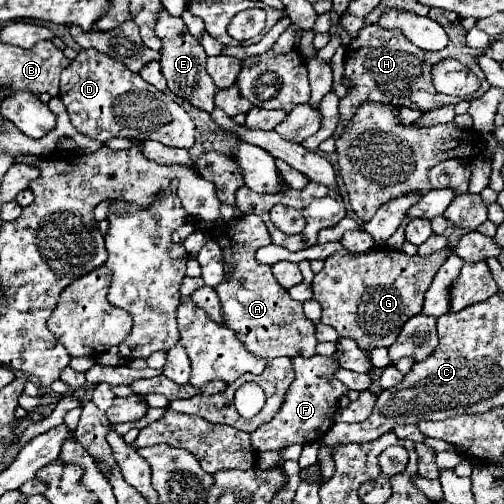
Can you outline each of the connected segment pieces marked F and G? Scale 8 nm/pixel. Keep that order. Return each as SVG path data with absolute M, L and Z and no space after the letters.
M314 355L308 359L294 357L292 367L294 367L294 381L286 391L282 409L270 423L264 423L264 427L252 433L252 445L256 447L256 451L278 451L294 443L320 441L324 433L334 425L334 415L338 411L340 397L350 391L336 379L338 365L334 363L332 357L322 355Z
M450 245L428 257L408 257L388 247L372 247L360 255L346 249L336 251L324 261L324 269L312 281L314 299L322 305L322 323L334 327L340 337L354 339L362 351L390 347L400 327L422 311L424 293L450 253Z

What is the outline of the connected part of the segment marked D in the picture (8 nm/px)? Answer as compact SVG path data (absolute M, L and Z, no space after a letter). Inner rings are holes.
M80 49L78 57L62 71L60 99L68 109L72 125L98 141L124 137L130 141L160 141L168 147L190 149L194 145L194 121L166 93L148 85L124 63L96 49Z

